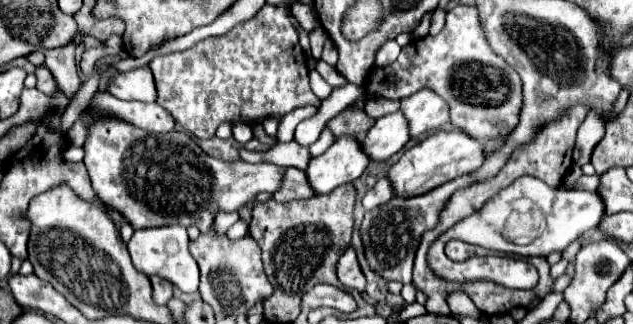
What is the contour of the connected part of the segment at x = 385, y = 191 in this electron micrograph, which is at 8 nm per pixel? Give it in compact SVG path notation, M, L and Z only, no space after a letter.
M381 178L381 180L375 184L375 188L371 188L371 190L365 194L363 206L365 206L365 210L373 210L373 208L389 202L393 196L395 196L395 192L393 192L393 186L391 186L389 178Z

